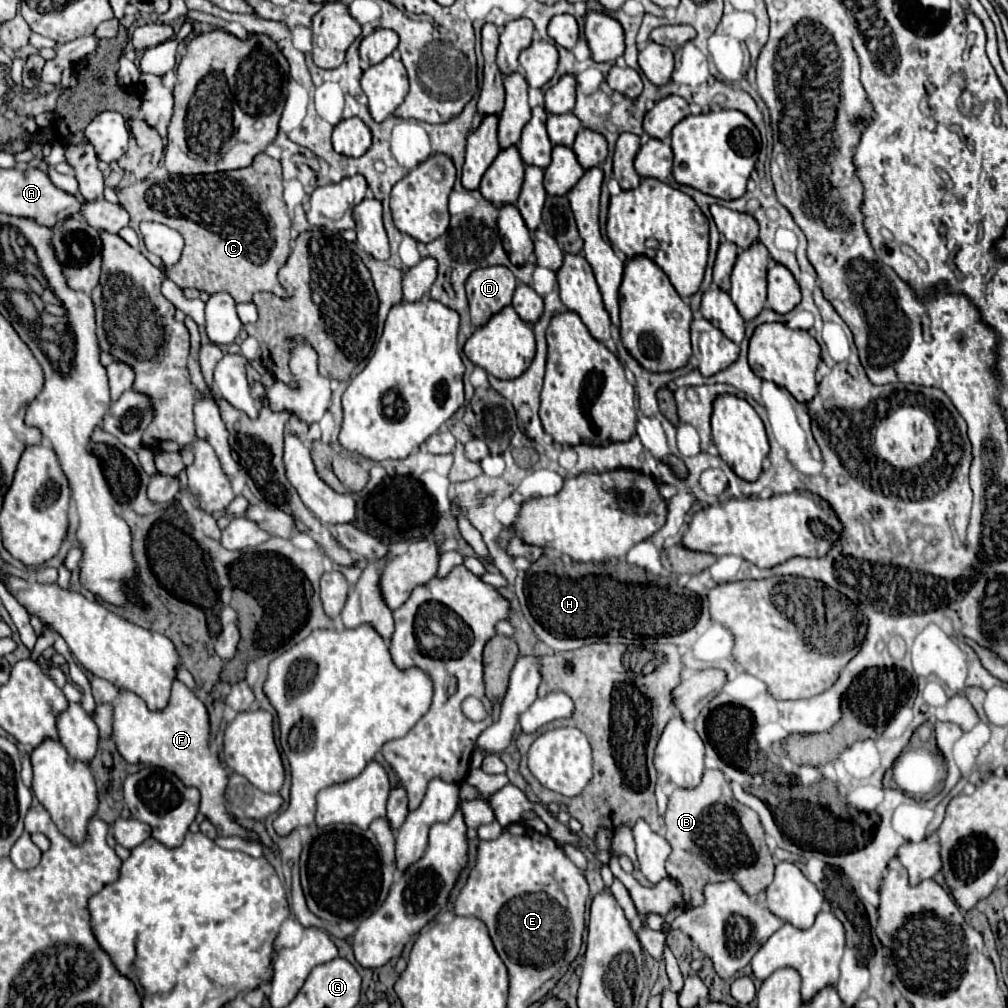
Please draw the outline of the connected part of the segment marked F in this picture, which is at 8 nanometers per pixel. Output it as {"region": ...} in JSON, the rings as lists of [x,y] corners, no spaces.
{"region":[[[180,680],[172,686],[172,698],[166,710],[150,712],[142,698],[128,690],[120,690],[120,702],[114,704],[114,734],[112,740],[118,746],[122,758],[130,764],[150,762],[172,774],[176,774],[184,786],[200,790],[200,812],[214,824],[218,836],[240,836],[248,840],[248,830],[240,826],[228,812],[224,790],[230,780],[230,770],[222,766],[216,754],[210,750],[210,716],[206,706],[188,690]]]}

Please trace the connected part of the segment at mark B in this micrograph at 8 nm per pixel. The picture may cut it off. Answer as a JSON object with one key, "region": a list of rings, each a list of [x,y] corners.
{"region":[[[706,770],[696,788],[674,790],[664,820],[664,836],[672,846],[666,872],[682,884],[686,906],[702,906],[704,886],[712,882],[736,880],[750,896],[758,896],[772,882],[774,860],[766,846],[760,818],[734,798],[722,770]]]}

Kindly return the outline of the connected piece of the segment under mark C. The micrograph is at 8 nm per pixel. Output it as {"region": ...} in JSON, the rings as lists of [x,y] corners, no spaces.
{"region":[[[258,154],[246,168],[226,170],[198,176],[162,176],[158,180],[136,182],[118,190],[120,206],[130,214],[130,228],[138,232],[142,220],[162,222],[176,228],[184,238],[184,252],[176,266],[166,270],[168,278],[178,288],[196,288],[208,294],[230,292],[236,302],[250,302],[256,292],[272,292],[280,298],[290,294],[278,282],[278,270],[290,254],[290,216],[282,198],[282,168],[280,162],[268,154]]]}

